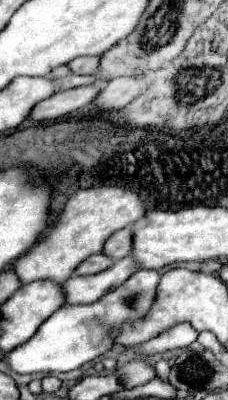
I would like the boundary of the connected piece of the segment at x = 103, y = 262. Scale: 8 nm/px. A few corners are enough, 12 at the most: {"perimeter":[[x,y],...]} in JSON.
{"perimeter":[[104,253],[92,255],[76,269],[78,275],[100,273],[114,261]]}

